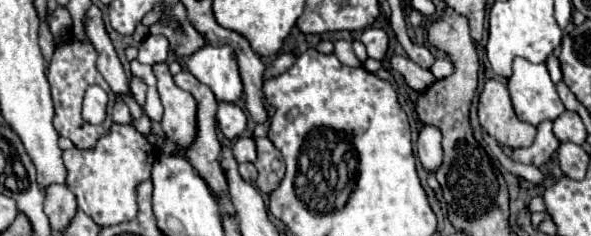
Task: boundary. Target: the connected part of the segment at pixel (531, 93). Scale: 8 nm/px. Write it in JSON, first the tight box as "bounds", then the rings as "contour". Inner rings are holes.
{"bounds":[507,57,565,125],"contour":[[[515,57],[507,89],[517,117],[525,123],[539,125],[545,119],[553,121],[565,111],[545,63],[535,65],[523,57]]]}

